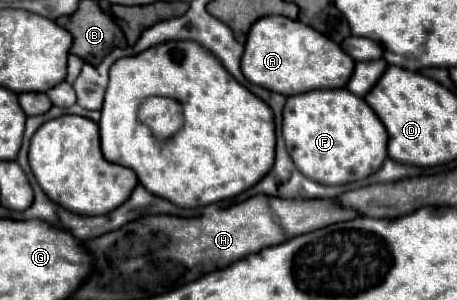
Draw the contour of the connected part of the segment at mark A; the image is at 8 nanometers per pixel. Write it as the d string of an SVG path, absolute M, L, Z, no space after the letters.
M268 16L252 24L240 68L248 82L282 96L294 96L310 90L344 88L352 76L354 64L356 62L344 54L336 42L314 28L284 16Z

